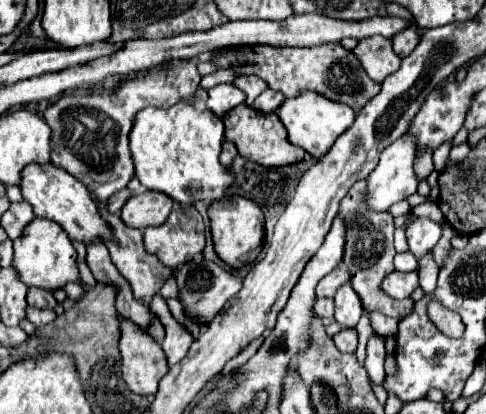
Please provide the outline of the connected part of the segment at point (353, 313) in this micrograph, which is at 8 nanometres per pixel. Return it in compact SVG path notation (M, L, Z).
M344 283L336 295L334 295L334 303L336 303L336 321L346 327L346 329L354 329L360 315L364 313L364 307L362 307L362 301L360 297L356 295L356 291L352 289L350 283Z

